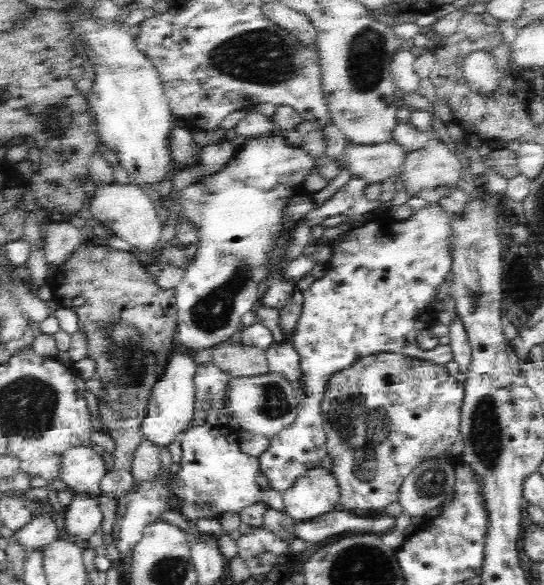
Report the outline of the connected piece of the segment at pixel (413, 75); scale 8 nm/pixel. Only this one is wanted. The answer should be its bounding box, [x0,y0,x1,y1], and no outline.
[391,46,421,94]

